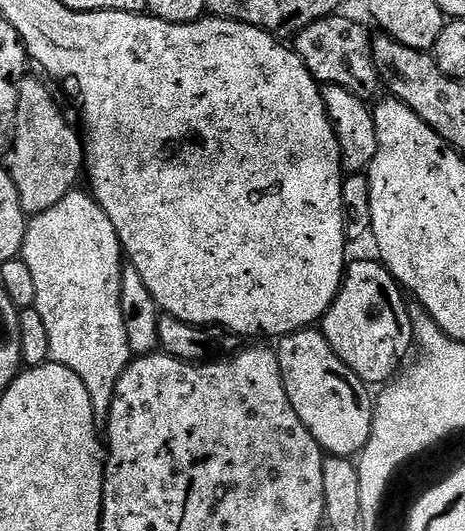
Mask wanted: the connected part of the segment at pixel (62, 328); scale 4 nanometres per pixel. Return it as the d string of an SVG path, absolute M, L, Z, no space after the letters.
M79 192L65 195L61 203L28 220L21 259L37 283L37 299L33 307L45 322L50 360L61 367L69 367L69 371L85 383L85 391L89 391L89 399L93 399L95 416L103 419L111 409L121 375L133 360L129 339L125 339L125 319L121 319L121 275L125 258L117 231L113 231L113 223L109 223L109 215L105 215L90 192Z

